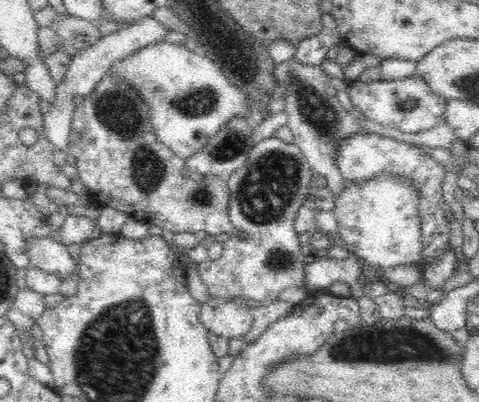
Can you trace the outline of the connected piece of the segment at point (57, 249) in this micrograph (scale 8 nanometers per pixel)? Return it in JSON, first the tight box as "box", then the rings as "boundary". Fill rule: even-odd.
{"box":[25,236,78,281],"boundary":[[[48,236],[29,238],[25,249],[31,267],[40,268],[47,274],[56,274],[62,281],[73,274],[78,275],[77,260],[67,251],[67,244]]]}

